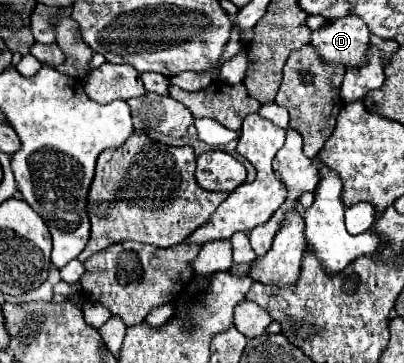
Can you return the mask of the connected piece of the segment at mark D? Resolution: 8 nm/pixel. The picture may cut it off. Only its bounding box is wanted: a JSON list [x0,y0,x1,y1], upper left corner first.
[310,17,370,67]

